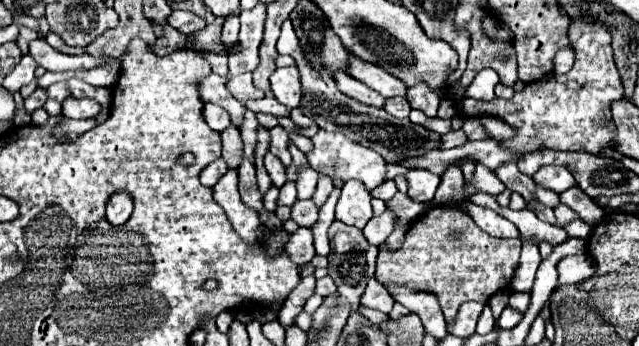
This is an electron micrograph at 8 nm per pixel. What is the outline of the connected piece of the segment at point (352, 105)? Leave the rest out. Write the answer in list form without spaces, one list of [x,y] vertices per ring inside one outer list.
[[[285,20],[281,26],[281,36],[277,40],[277,52],[279,54],[289,54],[295,58],[299,74],[301,74],[301,86],[303,86],[303,98],[299,108],[303,110],[305,116],[313,118],[317,122],[319,128],[331,130],[331,132],[341,132],[347,138],[369,146],[371,150],[379,152],[387,162],[397,162],[403,158],[415,158],[425,154],[427,150],[433,150],[441,144],[441,136],[425,130],[423,126],[411,124],[409,118],[395,118],[391,114],[387,114],[383,108],[373,108],[373,106],[365,106],[349,96],[345,96],[343,92],[337,90],[335,80],[327,74],[327,72],[319,72],[313,70],[313,66],[309,66],[309,62],[305,62],[305,58],[301,58],[301,46],[299,40],[295,36],[295,30],[291,26],[291,20]]]

